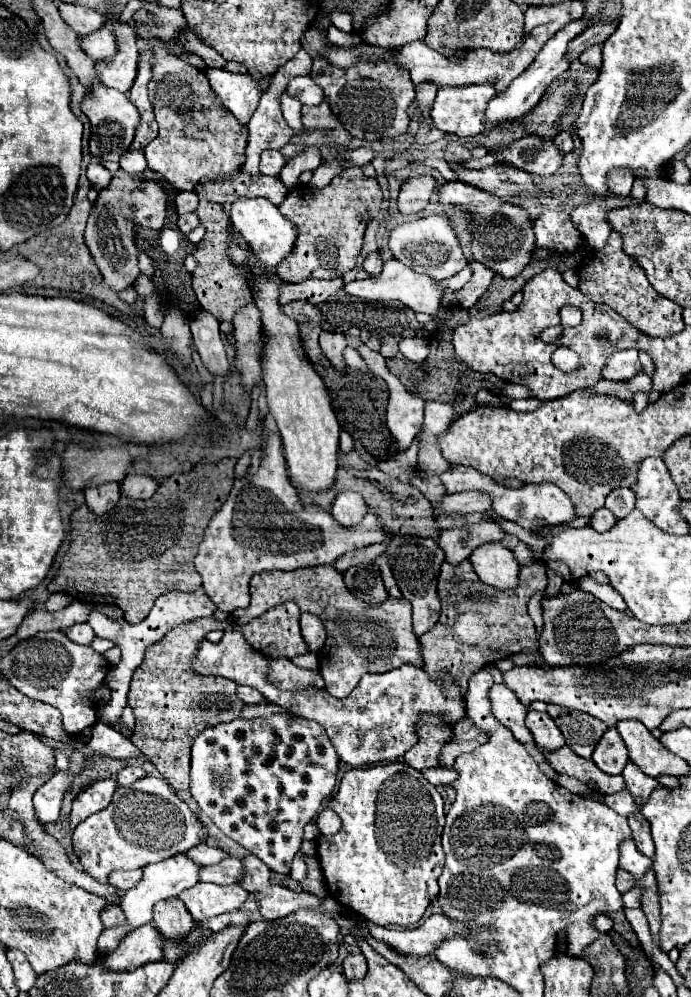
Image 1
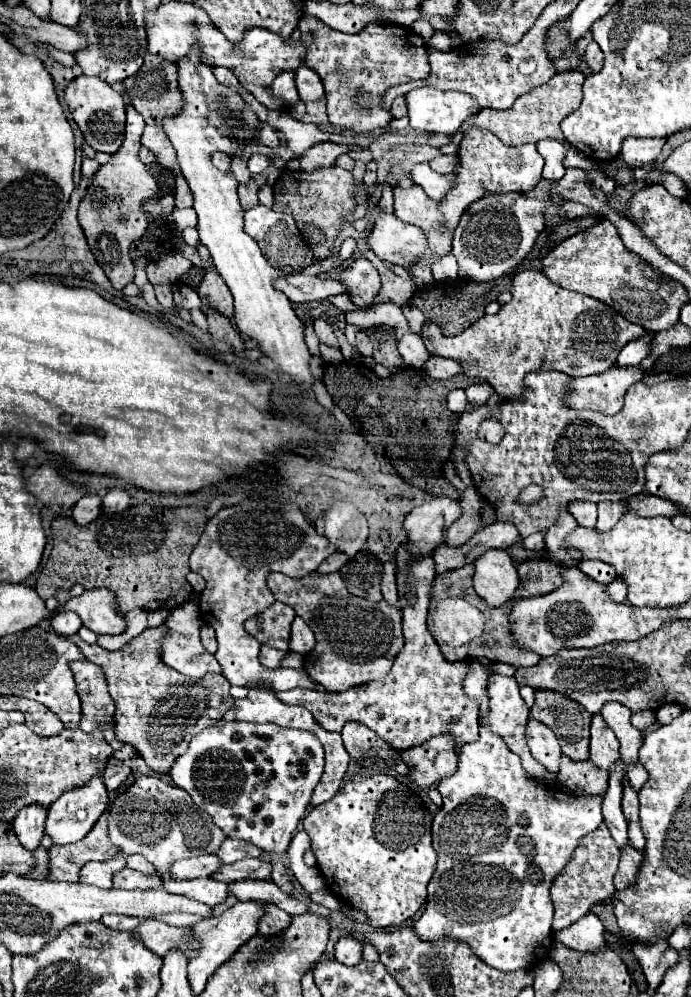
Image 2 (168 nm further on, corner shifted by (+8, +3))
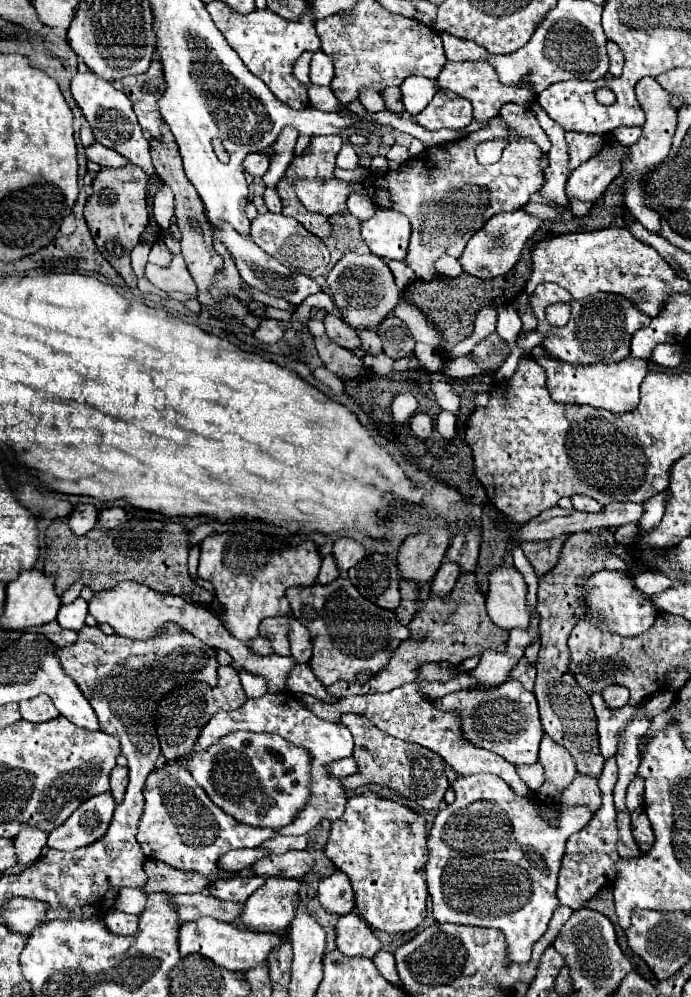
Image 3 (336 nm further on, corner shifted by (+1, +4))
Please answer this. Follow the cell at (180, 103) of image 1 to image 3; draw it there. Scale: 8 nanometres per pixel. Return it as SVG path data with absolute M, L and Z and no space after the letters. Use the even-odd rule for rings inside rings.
M151 62L149 70L137 76L127 76L121 80L123 92L133 102L133 112L137 114L139 124L145 132L149 132L153 138L161 138L159 124L161 114L157 108L157 100L163 94L163 70L159 62Z

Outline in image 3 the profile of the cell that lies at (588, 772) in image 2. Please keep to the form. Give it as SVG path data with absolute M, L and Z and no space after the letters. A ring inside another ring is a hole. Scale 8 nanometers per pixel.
M577 774L575 780L571 782L571 786L563 792L561 802L567 806L583 806L585 804L585 806L591 806L593 812L597 812L597 808L601 806L601 792L599 792L597 780Z

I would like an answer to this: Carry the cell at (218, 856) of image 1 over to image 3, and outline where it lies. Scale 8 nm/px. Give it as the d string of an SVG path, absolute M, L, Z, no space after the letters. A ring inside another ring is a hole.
M277 836L261 844L261 848L269 850L269 854L283 854L287 850L307 850L311 846L311 836Z

